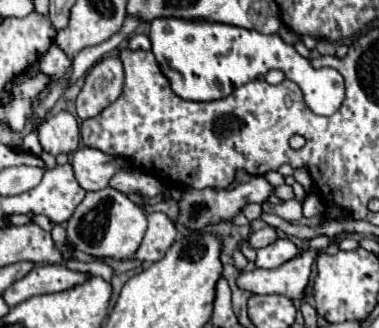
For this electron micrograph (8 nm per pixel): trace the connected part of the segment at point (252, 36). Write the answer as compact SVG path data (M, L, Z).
M155 19L151 23L149 37L153 43L153 55L157 57L161 71L171 81L171 89L187 101L223 99L237 87L265 75L271 69L283 71L287 79L301 87L305 103L313 113L333 115L345 99L343 77L335 69L313 69L311 63L277 33L263 35L259 31L209 21Z

